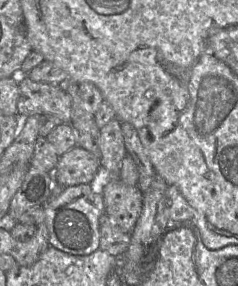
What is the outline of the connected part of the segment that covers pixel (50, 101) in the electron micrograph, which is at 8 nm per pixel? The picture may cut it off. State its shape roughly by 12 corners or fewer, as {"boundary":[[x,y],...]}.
{"boundary":[[18,76],[20,119],[53,115],[71,123],[65,86]]}

